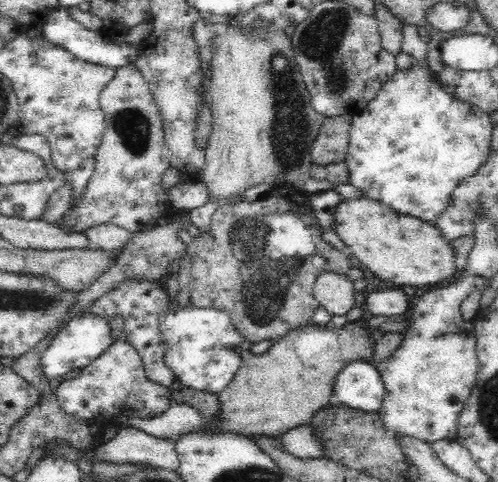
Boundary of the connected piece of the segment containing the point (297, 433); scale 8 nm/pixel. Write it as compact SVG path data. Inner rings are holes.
M309 424L292 428L280 436L284 448L301 459L322 458L325 456L325 446L317 434L313 433Z

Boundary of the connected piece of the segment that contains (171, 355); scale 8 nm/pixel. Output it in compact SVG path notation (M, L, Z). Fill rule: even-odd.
M180 308L161 313L159 318L165 363L180 384L197 391L222 392L240 370L242 359L232 348L238 348L243 337L234 328L228 313L214 308Z

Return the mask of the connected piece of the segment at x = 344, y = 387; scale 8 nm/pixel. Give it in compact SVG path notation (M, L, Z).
M355 360L333 380L331 404L345 404L367 413L378 413L385 399L384 381L372 362Z

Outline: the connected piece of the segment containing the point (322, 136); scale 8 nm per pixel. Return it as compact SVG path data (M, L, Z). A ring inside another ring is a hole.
M353 115L325 117L316 140L311 144L313 164L324 166L345 160Z

